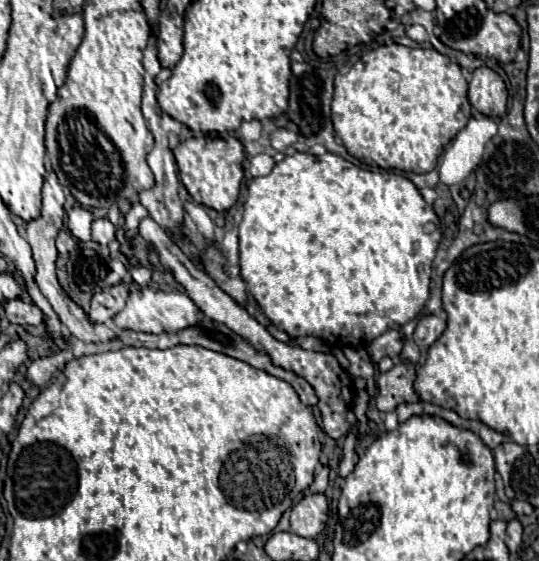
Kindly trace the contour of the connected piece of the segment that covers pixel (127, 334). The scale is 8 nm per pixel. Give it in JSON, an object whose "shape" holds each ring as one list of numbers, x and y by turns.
{"shape":[[204,317,202,321,198,321,196,325,192,327,186,327,182,331,176,331,176,333,160,333,160,335,150,335,150,333,136,333,136,331,122,331,118,335,118,343,120,345,132,345,132,347,148,347,148,349,168,349,168,347,174,347,174,345,200,345,200,347,206,347,206,349,212,349,212,351,218,351,218,353,224,353,228,357,234,357,234,359,240,359,240,361,246,361,248,365,256,367,256,369,262,369,278,379,284,379,288,381,294,391,300,395,300,399,306,403,306,405,316,405,316,395,314,395,314,389,310,387,310,383,306,379,302,379,300,375,292,373,292,371,286,371,282,367,276,367,270,359,268,353,260,353,250,341,246,341,244,337,240,337,238,333,234,333,232,329,228,329,226,325,220,325,208,317]]}

